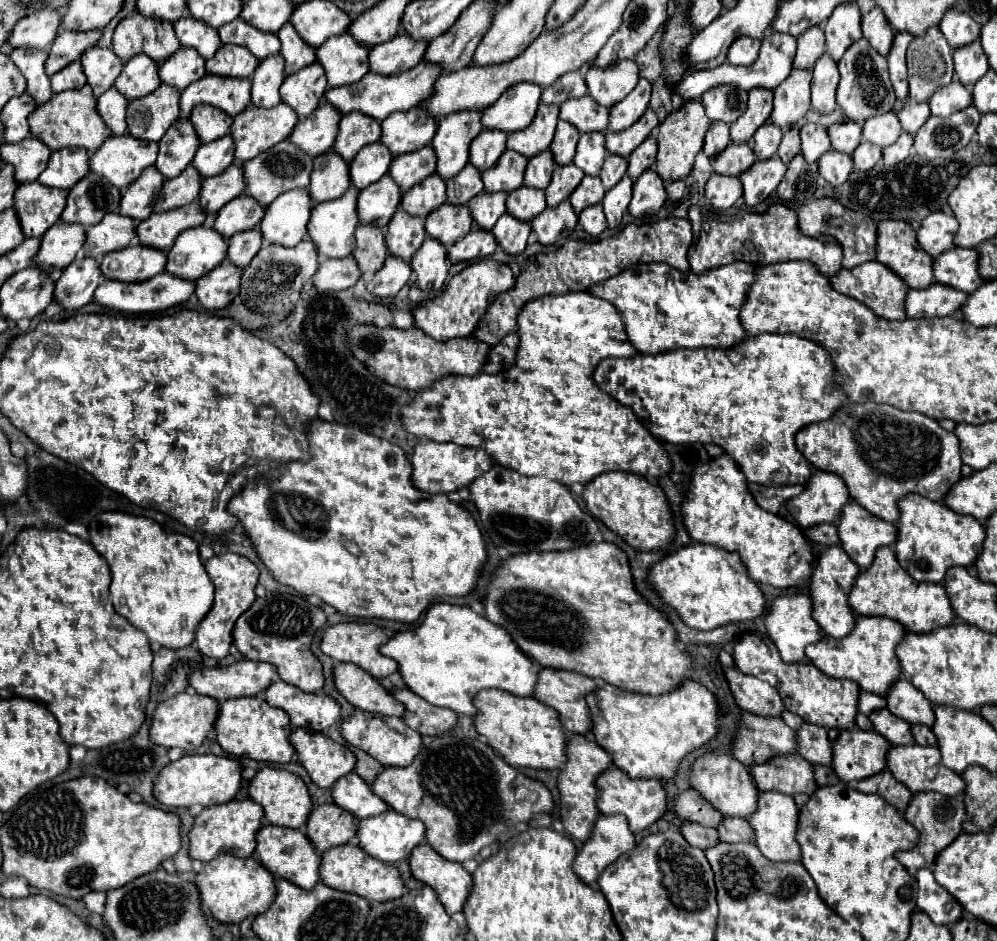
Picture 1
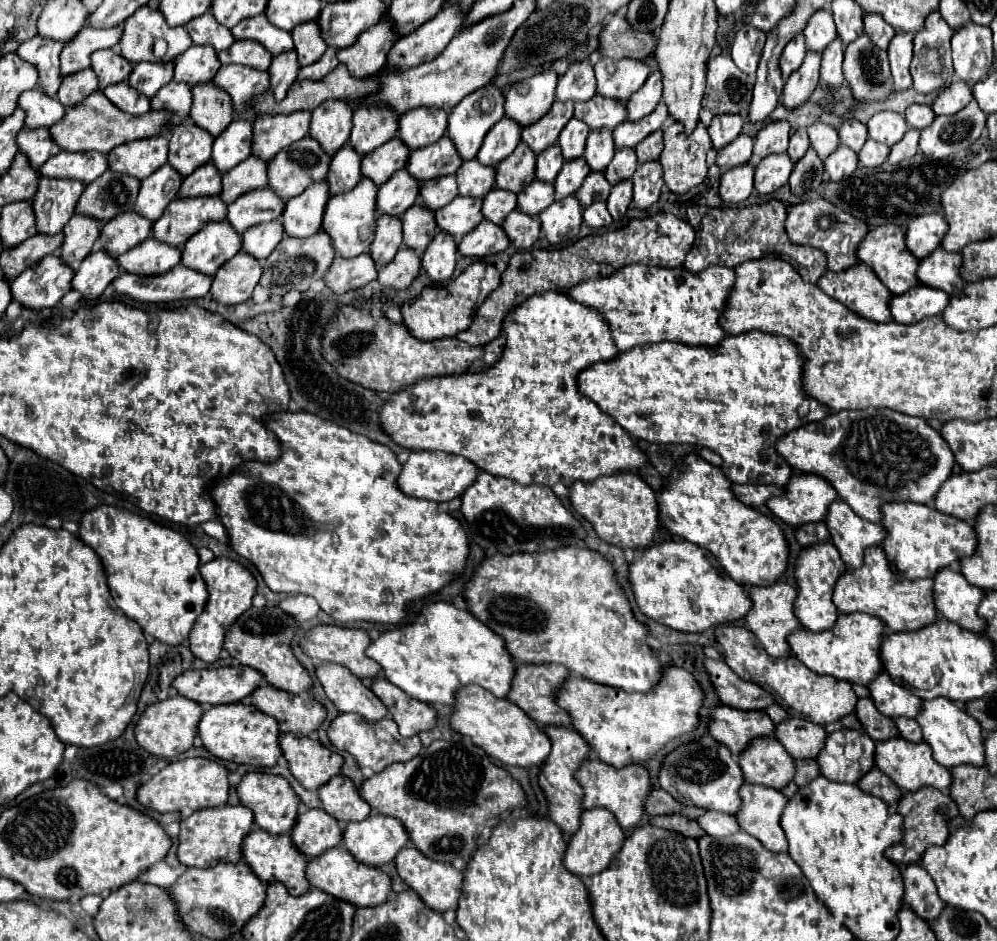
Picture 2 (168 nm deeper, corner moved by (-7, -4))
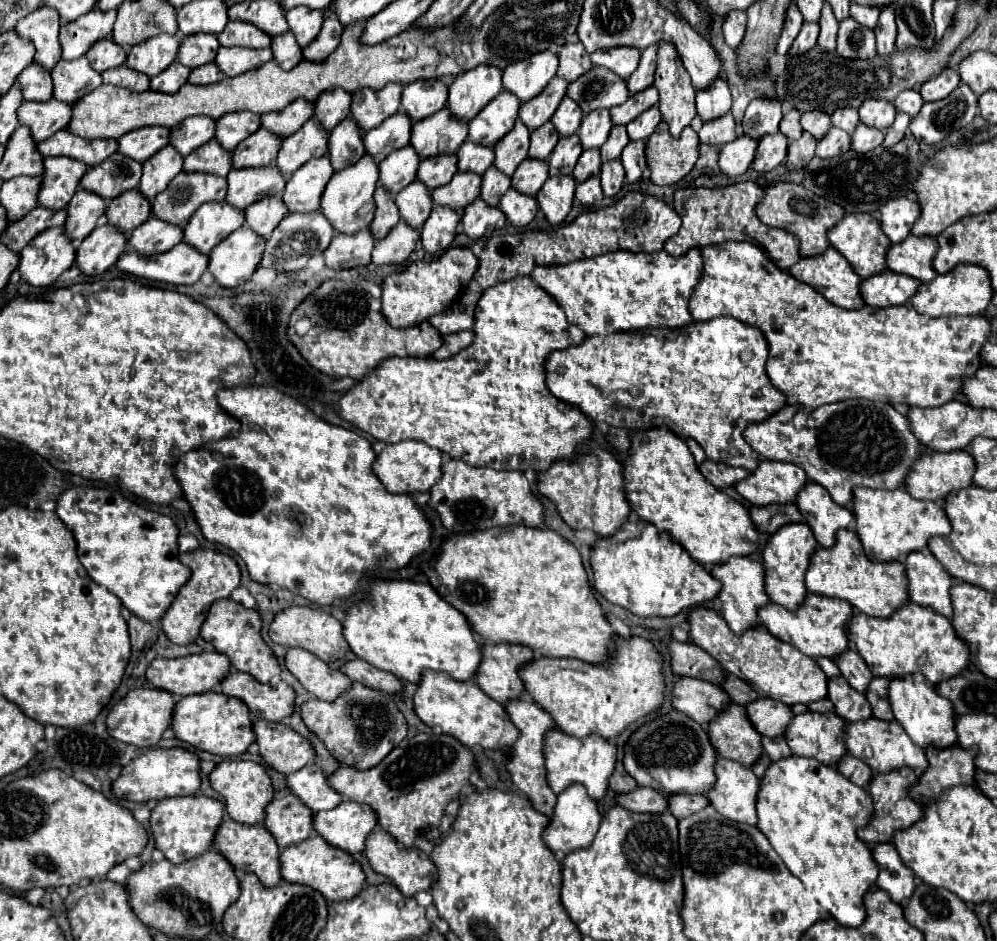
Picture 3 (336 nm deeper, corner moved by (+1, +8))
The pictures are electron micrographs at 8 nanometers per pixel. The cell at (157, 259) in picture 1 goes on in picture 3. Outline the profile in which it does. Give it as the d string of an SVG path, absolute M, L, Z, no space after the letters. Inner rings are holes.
M150 216L142 226L138 226L132 232L132 236L128 238L128 244L144 256L154 256L160 252L168 252L178 242L182 242L182 238L184 238L184 232L180 226L158 220L156 216Z

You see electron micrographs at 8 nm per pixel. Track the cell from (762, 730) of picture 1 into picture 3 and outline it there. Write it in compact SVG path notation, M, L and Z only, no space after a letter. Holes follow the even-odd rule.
M678 678L672 688L672 706L678 712L684 712L692 720L706 724L710 722L730 698L724 690L712 682L702 682L698 678Z

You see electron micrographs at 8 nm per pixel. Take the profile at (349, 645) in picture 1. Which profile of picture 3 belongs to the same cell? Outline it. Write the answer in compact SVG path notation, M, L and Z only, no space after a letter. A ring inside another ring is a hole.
M290 606L290 608L276 612L276 616L268 628L268 636L272 638L272 642L276 642L284 648L292 648L292 646L304 648L304 650L312 652L314 656L322 658L326 664L338 668L338 660L346 658L346 654L350 652L346 648L346 640L342 636L340 626L342 624L336 618L332 618L330 614L326 614L322 610L308 608L308 606Z

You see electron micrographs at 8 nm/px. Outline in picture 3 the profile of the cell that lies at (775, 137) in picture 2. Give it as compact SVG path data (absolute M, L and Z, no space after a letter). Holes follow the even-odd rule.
M756 98L750 102L750 106L744 114L742 128L744 128L744 134L748 134L752 138L762 138L764 134L778 132L780 120L782 120L780 100Z

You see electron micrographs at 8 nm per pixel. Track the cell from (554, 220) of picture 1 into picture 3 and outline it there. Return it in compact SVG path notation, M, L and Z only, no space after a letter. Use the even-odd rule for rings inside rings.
M554 176L548 178L540 192L536 194L540 208L552 226L562 224L564 218L568 216L574 200L574 188L576 180L572 176Z

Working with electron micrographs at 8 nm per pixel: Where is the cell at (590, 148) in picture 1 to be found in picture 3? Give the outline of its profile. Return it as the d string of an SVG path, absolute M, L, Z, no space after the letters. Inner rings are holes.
M606 108L586 114L580 128L578 128L582 148L584 150L600 148L606 142L610 128L612 128L612 120L610 120L610 112Z

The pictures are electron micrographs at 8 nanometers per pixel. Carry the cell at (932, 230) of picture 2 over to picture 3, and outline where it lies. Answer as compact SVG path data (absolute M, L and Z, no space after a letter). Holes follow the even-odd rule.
M894 198L878 208L880 228L890 242L902 242L910 234L910 228L918 216L920 206L908 198Z

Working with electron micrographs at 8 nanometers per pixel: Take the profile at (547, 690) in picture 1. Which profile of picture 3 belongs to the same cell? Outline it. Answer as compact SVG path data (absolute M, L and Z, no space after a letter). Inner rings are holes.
M482 644L482 660L474 672L474 682L486 696L500 704L510 698L520 698L524 686L518 668L532 658L534 652L526 646Z

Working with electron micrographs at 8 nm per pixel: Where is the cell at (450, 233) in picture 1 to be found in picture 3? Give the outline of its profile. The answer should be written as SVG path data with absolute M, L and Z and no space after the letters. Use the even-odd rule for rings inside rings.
M458 172L448 184L432 192L432 200L436 206L446 206L454 208L456 212L462 212L468 204L472 204L480 196L480 186L482 186L480 174Z

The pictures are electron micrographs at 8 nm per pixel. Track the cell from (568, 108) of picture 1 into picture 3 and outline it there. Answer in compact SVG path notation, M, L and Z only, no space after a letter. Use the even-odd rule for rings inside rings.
M592 66L584 76L570 82L568 96L584 110L584 114L596 108L612 108L624 104L630 98L626 80L612 70Z

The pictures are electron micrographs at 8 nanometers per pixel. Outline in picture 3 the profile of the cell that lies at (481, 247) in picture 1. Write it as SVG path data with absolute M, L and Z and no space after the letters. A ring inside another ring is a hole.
M476 198L462 214L462 230L474 240L504 228L504 224L506 216L500 212L500 208L486 204L482 198Z

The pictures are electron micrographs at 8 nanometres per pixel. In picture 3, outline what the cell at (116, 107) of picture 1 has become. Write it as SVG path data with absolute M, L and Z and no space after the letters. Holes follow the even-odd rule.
M118 66L112 70L102 72L104 84L114 84L120 88L126 88L130 92L146 92L150 90L150 78L146 78L146 74L140 74L128 66Z

